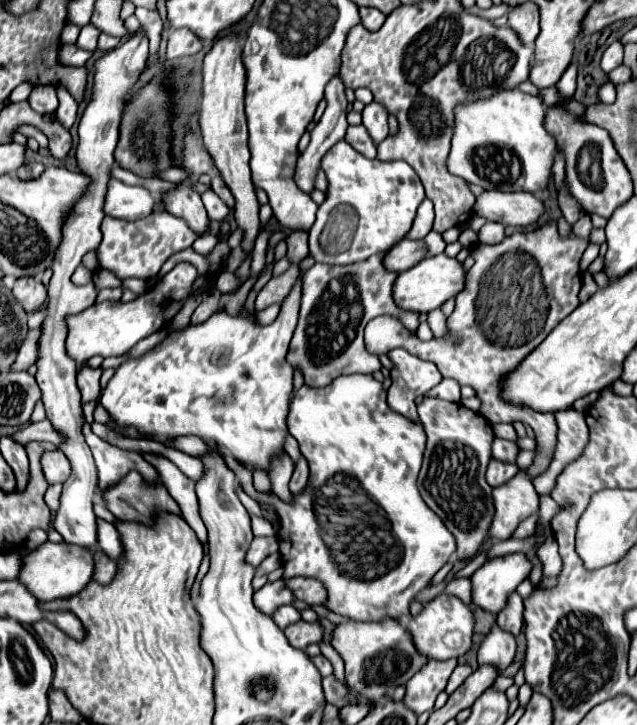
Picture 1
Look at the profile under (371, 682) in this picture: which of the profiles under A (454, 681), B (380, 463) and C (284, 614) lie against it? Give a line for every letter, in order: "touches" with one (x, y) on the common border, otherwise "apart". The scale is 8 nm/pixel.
A: apart
B: touches (375, 621)
C: apart

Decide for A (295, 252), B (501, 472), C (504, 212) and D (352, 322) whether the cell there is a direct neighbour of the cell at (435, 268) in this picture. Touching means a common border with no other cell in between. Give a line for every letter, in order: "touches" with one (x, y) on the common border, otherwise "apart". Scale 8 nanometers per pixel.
A: apart
B: apart
C: apart
D: touches (396, 303)

